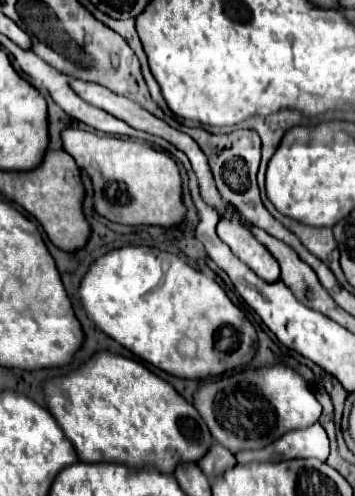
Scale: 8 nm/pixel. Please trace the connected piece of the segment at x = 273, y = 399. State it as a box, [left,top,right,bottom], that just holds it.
[193,364,321,454]

